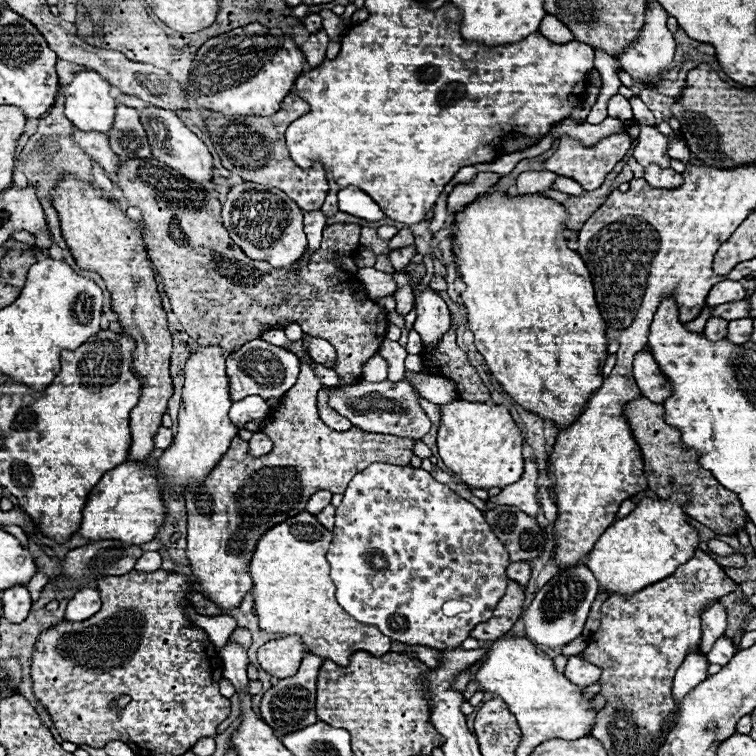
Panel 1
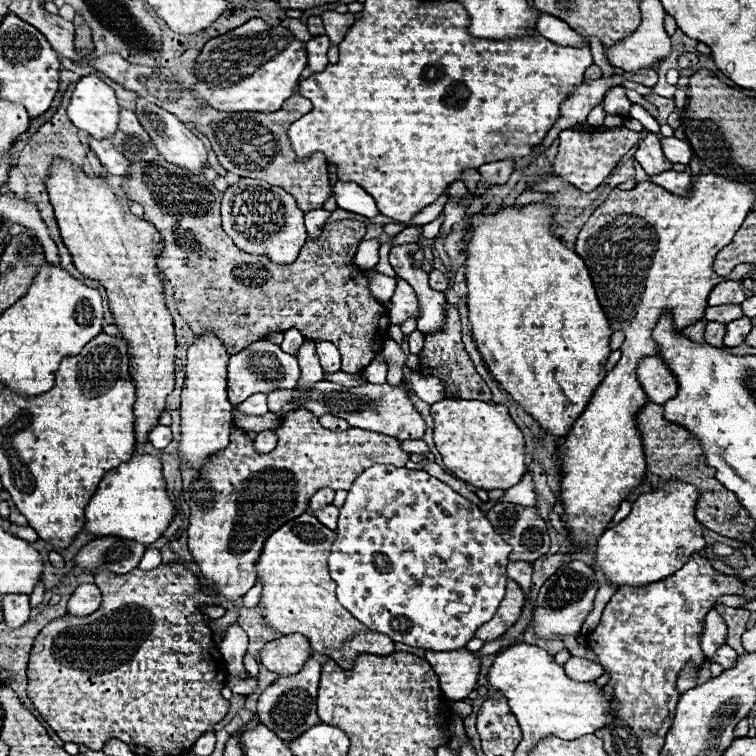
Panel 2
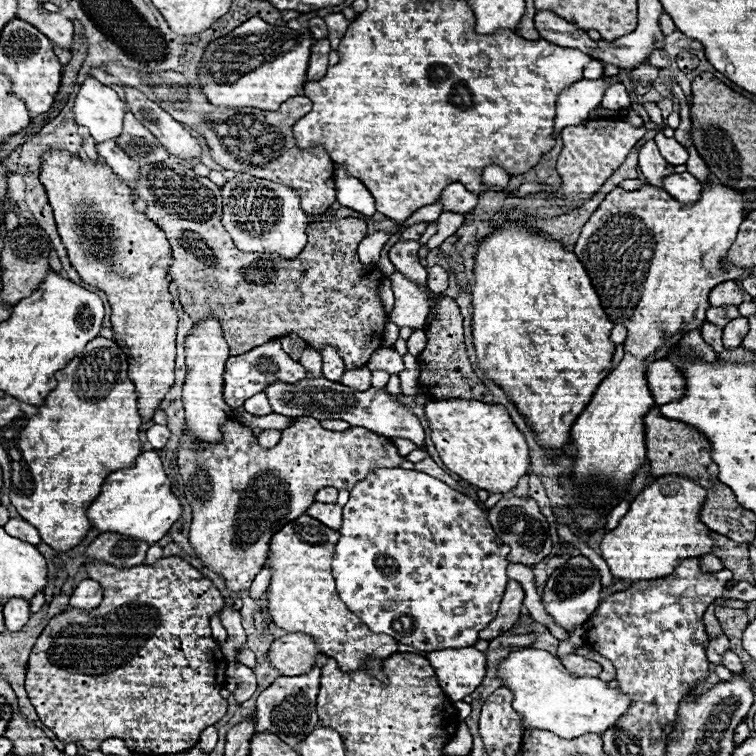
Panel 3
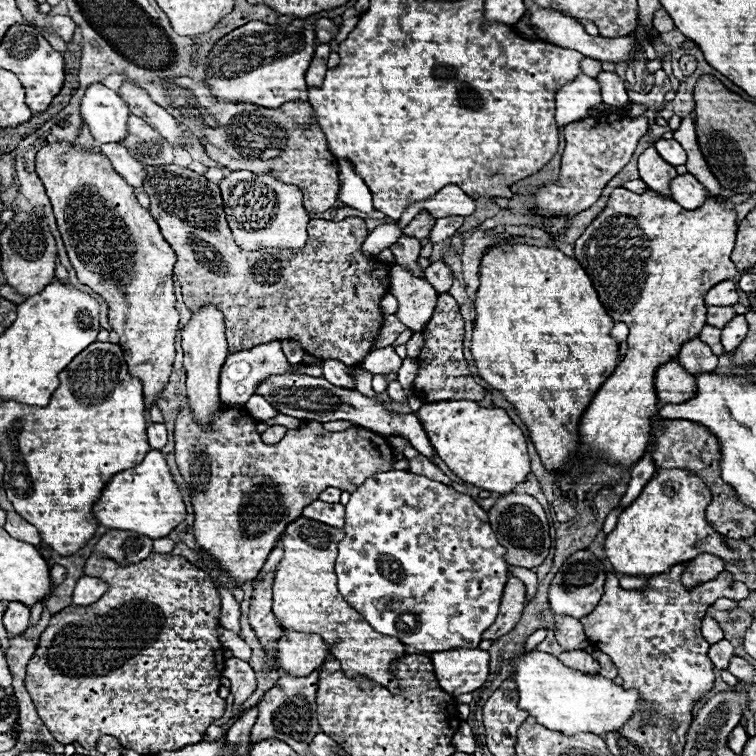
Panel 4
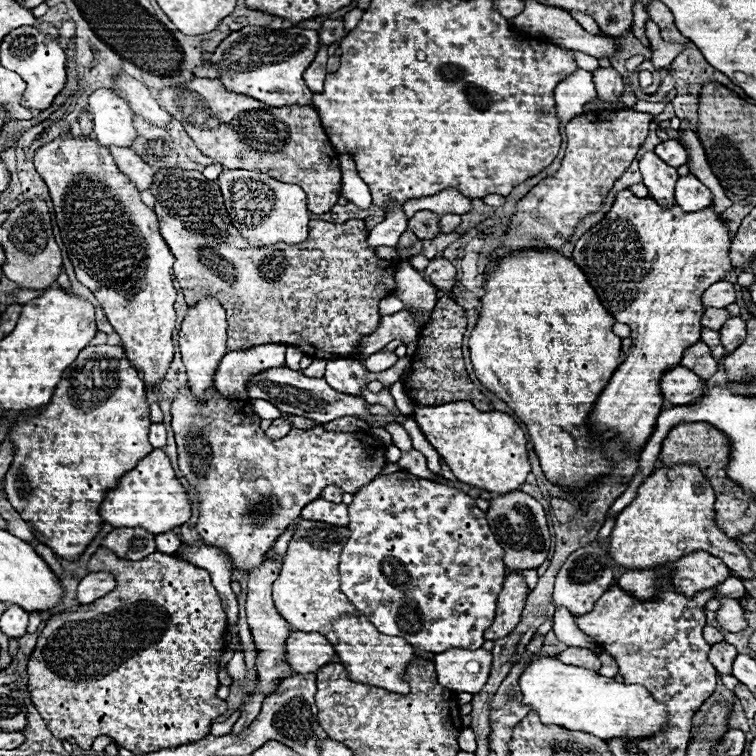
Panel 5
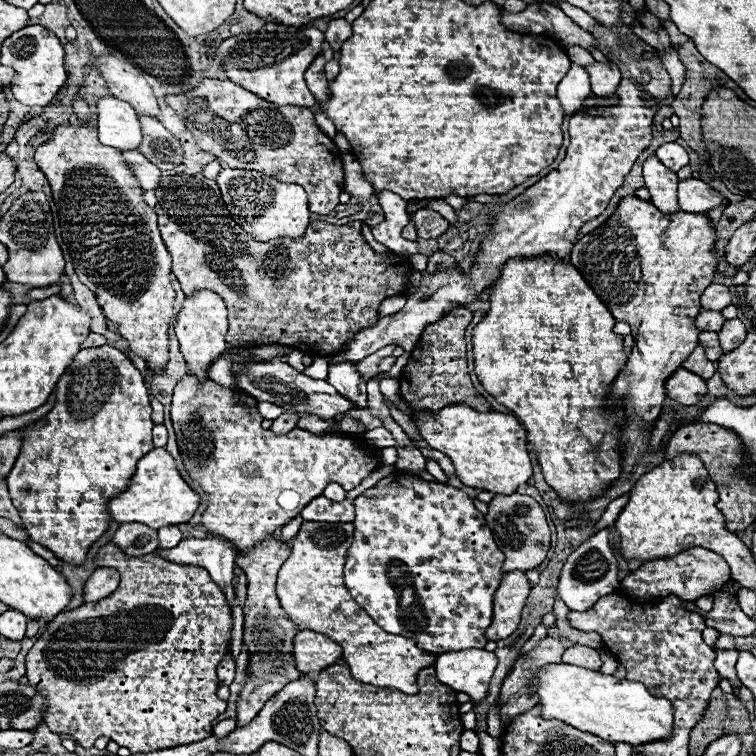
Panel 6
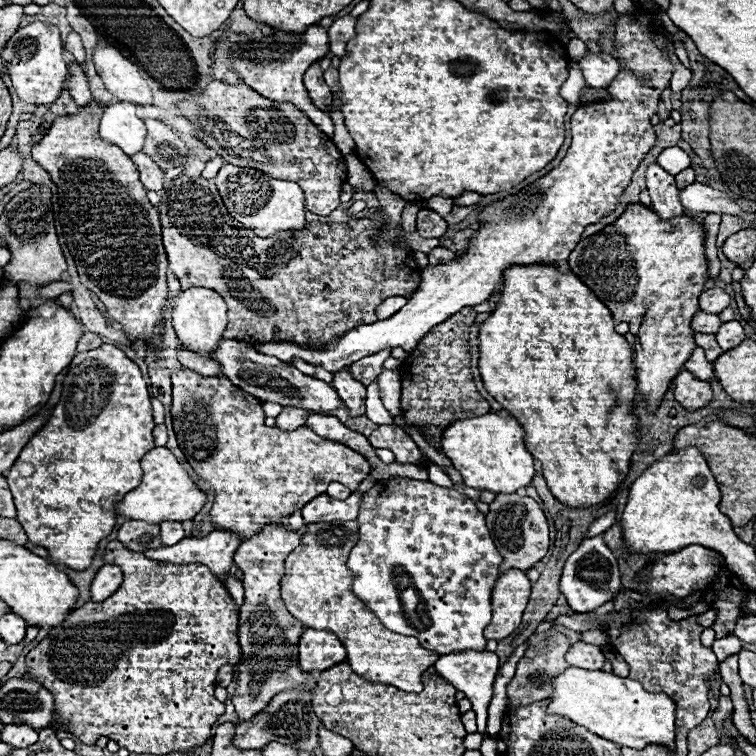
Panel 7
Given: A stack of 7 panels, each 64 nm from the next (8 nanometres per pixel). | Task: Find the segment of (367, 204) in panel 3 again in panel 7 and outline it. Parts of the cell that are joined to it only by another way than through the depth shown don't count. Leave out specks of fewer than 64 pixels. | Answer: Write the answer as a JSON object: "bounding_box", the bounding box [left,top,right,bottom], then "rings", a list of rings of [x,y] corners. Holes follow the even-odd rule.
{"bounding_box":[346,154,376,190],"rings":[[[354,154],[346,156],[346,168],[348,168],[348,182],[354,188],[362,188],[362,190],[374,190],[376,188],[376,180],[374,180],[372,172]]]}

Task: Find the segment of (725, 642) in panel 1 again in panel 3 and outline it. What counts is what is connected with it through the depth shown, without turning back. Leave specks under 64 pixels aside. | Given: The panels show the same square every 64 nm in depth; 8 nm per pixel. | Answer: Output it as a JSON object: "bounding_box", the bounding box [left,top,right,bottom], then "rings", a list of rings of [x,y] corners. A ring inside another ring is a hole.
{"bounding_box":[724,652,744,674],"rings":[[[726,652],[726,654],[724,654],[724,666],[726,666],[730,672],[738,672],[738,674],[744,672],[744,664],[740,662],[740,658],[738,658],[734,652]]]}

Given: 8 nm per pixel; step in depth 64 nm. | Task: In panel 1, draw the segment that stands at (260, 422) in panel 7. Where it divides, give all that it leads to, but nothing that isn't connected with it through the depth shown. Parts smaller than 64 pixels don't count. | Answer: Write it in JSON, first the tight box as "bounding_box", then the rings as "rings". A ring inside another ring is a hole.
{"bounding_box":[186,344,412,614],"rings":[[[308,344],[304,346],[304,360],[300,362],[300,376],[298,382],[286,392],[288,400],[284,404],[270,412],[270,418],[266,426],[262,428],[264,434],[268,434],[274,442],[274,450],[268,456],[250,456],[248,454],[248,442],[234,436],[228,452],[220,458],[220,462],[214,466],[212,476],[206,476],[206,480],[200,486],[188,486],[186,488],[186,508],[188,508],[188,548],[186,554],[190,558],[196,582],[202,588],[202,594],[212,600],[222,614],[230,614],[226,610],[234,610],[240,606],[242,598],[252,588],[252,576],[250,576],[250,560],[254,554],[254,548],[258,540],[276,524],[298,516],[304,512],[308,504],[308,496],[312,492],[318,492],[320,488],[328,488],[334,494],[340,494],[346,490],[350,480],[360,472],[360,468],[368,468],[368,464],[374,464],[376,460],[388,460],[388,464],[408,466],[412,458],[412,440],[408,438],[396,438],[388,434],[370,434],[356,426],[352,426],[346,432],[336,432],[328,428],[320,418],[316,410],[316,392],[318,386],[322,386],[320,378],[314,374],[314,368],[310,364]]]}

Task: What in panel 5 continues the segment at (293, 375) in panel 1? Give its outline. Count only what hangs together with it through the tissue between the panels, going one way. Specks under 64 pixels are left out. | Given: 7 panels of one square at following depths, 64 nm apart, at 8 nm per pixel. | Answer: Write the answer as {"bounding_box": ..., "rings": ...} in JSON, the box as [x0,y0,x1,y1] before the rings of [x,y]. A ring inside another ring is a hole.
{"bounding_box":[214,344,327,400],"rings":[[[262,344],[248,350],[226,352],[214,374],[216,390],[238,400],[248,398],[246,382],[264,368],[276,368],[284,364],[284,352],[284,344]],[[313,359],[311,365],[302,370],[305,376],[313,378],[322,378],[325,373],[327,360],[326,359]]]}

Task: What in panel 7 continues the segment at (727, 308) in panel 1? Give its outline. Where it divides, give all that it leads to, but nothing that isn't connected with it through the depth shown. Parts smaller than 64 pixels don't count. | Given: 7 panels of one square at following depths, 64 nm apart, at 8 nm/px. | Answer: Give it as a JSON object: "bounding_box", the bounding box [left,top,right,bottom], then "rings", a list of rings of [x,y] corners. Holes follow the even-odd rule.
{"bounding_box":[692,312,720,334],"rings":[[[696,312],[692,318],[692,330],[694,332],[712,332],[716,334],[716,328],[720,328],[720,318],[716,314],[706,314],[706,312]]]}

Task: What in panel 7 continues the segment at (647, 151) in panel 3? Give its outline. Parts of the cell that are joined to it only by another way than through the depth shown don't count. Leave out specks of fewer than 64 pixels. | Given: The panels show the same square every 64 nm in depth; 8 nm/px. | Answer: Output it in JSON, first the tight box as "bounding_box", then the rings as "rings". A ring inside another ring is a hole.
{"bounding_box":[646,164,684,220],"rings":[[[652,164],[646,170],[646,184],[648,194],[652,198],[652,208],[660,216],[660,220],[678,218],[684,214],[684,206],[680,202],[680,190],[676,188],[674,176],[670,176],[664,168],[658,164]]]}

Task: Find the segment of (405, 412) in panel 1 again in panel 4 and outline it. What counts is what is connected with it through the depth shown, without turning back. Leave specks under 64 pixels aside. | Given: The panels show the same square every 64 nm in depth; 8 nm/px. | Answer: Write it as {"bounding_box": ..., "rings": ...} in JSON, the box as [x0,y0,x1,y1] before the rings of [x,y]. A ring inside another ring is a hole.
{"bounding_box":[256,372,434,460],"rings":[[[286,372],[286,374],[276,374],[266,380],[262,380],[256,388],[256,394],[264,396],[278,412],[296,416],[300,420],[316,420],[316,422],[332,422],[332,420],[350,420],[356,426],[368,428],[376,434],[402,434],[422,456],[434,460],[434,448],[422,430],[420,422],[412,414],[392,414],[384,408],[382,402],[376,402],[356,390],[346,390],[346,388],[336,388],[328,384],[324,378],[314,378],[306,374],[296,374],[296,372]]]}

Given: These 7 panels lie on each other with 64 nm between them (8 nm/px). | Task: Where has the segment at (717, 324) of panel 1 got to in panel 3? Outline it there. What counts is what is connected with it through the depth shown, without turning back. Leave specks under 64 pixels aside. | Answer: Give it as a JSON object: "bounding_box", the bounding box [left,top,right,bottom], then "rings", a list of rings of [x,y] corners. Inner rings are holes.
{"bounding_box":[700,322,724,352],"rings":[[[706,322],[706,324],[700,328],[700,334],[702,334],[702,338],[706,340],[706,344],[710,344],[716,352],[722,352],[722,350],[724,350],[724,346],[722,346],[722,330],[720,330],[718,326]]]}

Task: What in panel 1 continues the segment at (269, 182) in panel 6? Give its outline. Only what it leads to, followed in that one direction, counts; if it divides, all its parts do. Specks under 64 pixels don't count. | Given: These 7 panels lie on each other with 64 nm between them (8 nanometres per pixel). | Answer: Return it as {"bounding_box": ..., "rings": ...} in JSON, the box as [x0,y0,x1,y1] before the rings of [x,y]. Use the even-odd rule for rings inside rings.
{"bounding_box":[222,182,306,268],"rings":[[[254,182],[232,186],[222,206],[222,222],[236,246],[254,260],[270,262],[274,268],[294,264],[306,250],[302,210],[278,188],[260,190],[260,184]]]}

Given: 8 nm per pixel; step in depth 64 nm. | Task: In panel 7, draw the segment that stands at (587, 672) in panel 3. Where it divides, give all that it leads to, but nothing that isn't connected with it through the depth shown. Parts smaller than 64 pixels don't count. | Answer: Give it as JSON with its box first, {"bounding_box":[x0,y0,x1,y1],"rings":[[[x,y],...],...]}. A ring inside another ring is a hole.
{"bounding_box":[566,642,606,670],"rings":[[[576,642],[568,654],[566,654],[566,662],[570,666],[576,668],[584,668],[584,670],[600,670],[606,662],[606,656],[602,654],[602,650],[594,644],[586,644],[586,642]]]}

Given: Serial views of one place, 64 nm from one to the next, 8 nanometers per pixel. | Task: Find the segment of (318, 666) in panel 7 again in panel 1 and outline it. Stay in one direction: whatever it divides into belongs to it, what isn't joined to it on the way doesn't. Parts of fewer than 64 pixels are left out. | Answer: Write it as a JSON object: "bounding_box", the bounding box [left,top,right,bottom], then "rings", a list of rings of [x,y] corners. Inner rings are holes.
{"bounding_box":[258,636,306,678],"rings":[[[286,636],[280,640],[266,642],[258,648],[258,662],[264,672],[276,678],[294,676],[300,668],[306,646],[300,642],[300,636]]]}

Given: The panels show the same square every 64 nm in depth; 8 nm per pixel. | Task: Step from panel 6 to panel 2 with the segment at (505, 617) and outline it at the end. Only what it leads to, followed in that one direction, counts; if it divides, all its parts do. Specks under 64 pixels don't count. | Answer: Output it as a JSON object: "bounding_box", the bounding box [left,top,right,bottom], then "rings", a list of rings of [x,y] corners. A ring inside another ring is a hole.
{"bounding_box":[474,580,524,642],"rings":[[[508,580],[506,596],[500,602],[498,612],[494,614],[494,618],[488,624],[480,626],[474,636],[480,638],[480,640],[484,640],[484,642],[496,640],[498,636],[502,636],[520,618],[522,606],[524,606],[524,592],[522,592],[522,588],[516,582]]]}

